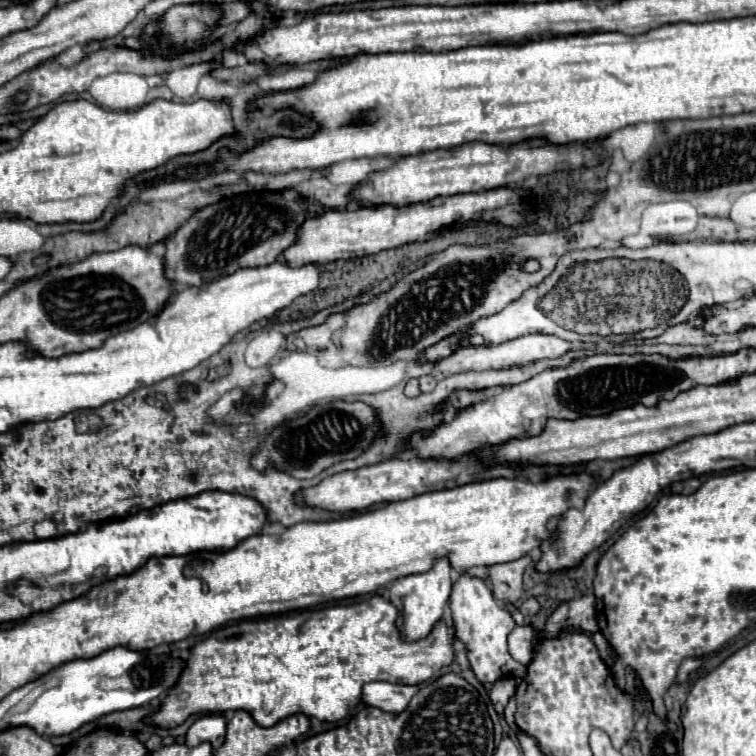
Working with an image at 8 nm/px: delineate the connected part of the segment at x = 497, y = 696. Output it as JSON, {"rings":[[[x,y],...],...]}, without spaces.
{"rings":[[[500,678],[498,682],[494,682],[492,690],[490,690],[490,700],[496,708],[496,712],[502,716],[508,700],[514,696],[516,692],[516,680],[514,678]]]}

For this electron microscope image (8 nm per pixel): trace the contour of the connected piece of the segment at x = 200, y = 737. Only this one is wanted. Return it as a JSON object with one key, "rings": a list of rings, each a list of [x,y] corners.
{"rings":[[[206,714],[200,716],[188,730],[186,734],[186,744],[188,746],[198,746],[202,742],[210,742],[214,750],[218,750],[224,744],[226,738],[226,718],[222,714]]]}

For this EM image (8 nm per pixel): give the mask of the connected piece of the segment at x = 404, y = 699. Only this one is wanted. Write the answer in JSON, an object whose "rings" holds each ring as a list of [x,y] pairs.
{"rings":[[[368,682],[362,690],[362,698],[368,706],[380,708],[390,714],[400,714],[410,706],[410,698],[418,692],[418,686],[402,686],[390,682]]]}

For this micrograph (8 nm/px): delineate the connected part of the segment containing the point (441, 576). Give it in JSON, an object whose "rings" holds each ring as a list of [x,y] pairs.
{"rings":[[[440,558],[428,572],[402,576],[402,578],[392,582],[392,586],[390,586],[390,600],[400,612],[398,628],[400,628],[402,636],[406,640],[420,640],[420,638],[428,636],[432,626],[436,624],[436,620],[442,618],[442,612],[444,612],[444,606],[448,602],[450,588],[452,588],[450,570],[452,570],[450,560],[448,558]]]}

